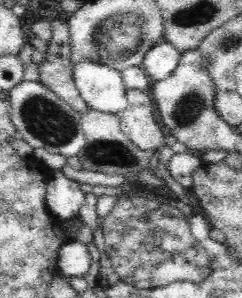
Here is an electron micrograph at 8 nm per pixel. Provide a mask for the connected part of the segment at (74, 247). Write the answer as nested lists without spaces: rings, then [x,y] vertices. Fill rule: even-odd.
[[[74,241],[60,247],[57,261],[60,275],[65,278],[83,277],[89,271],[90,265],[91,257],[86,244]]]

